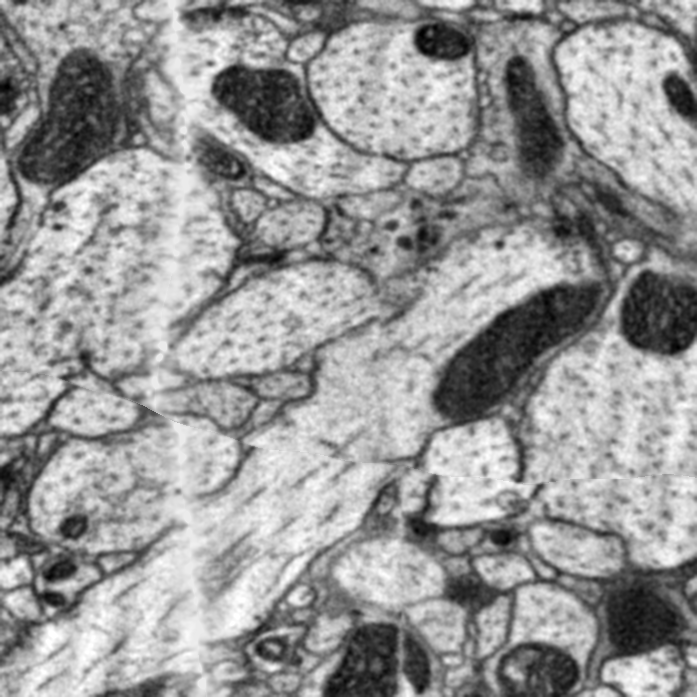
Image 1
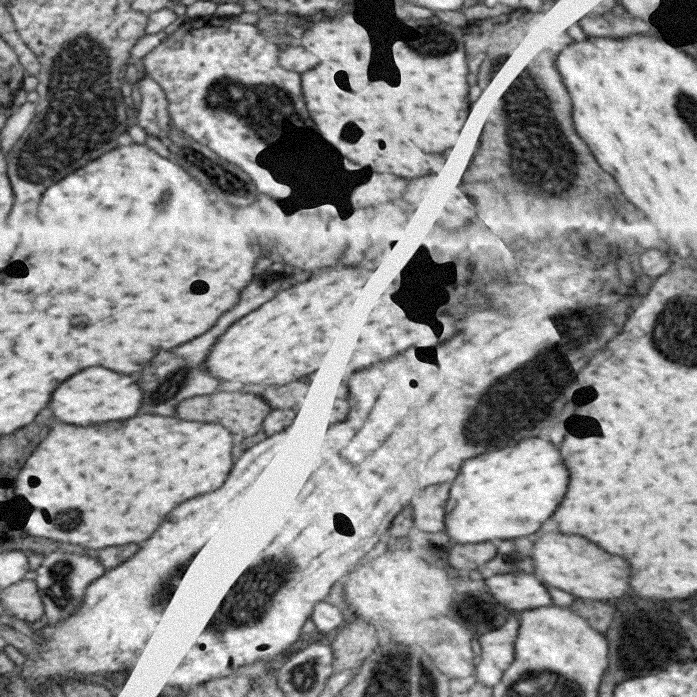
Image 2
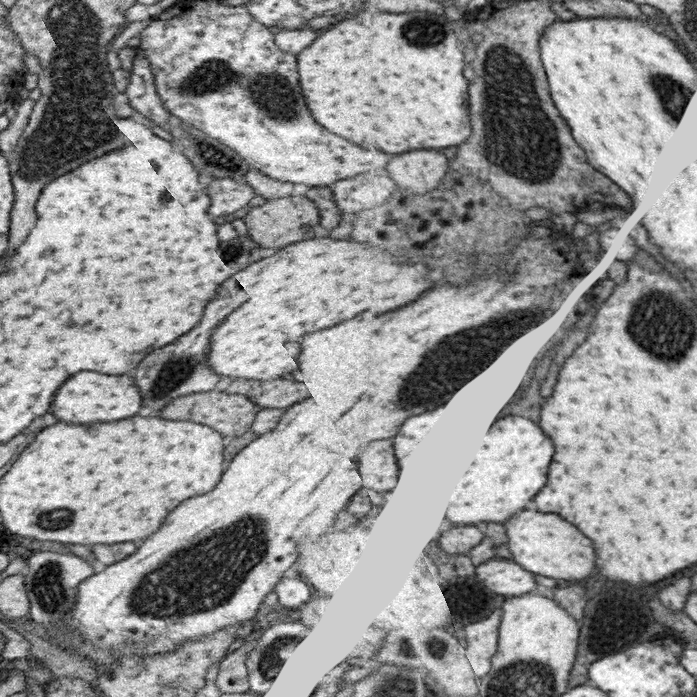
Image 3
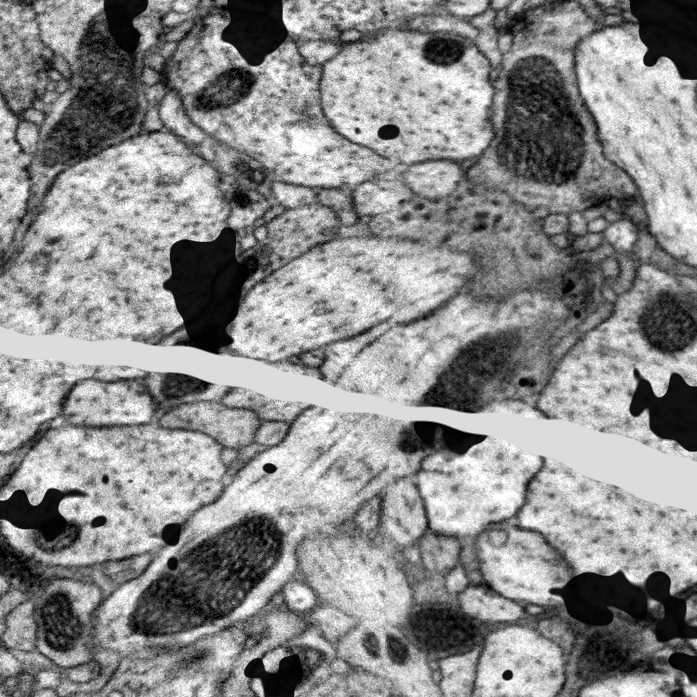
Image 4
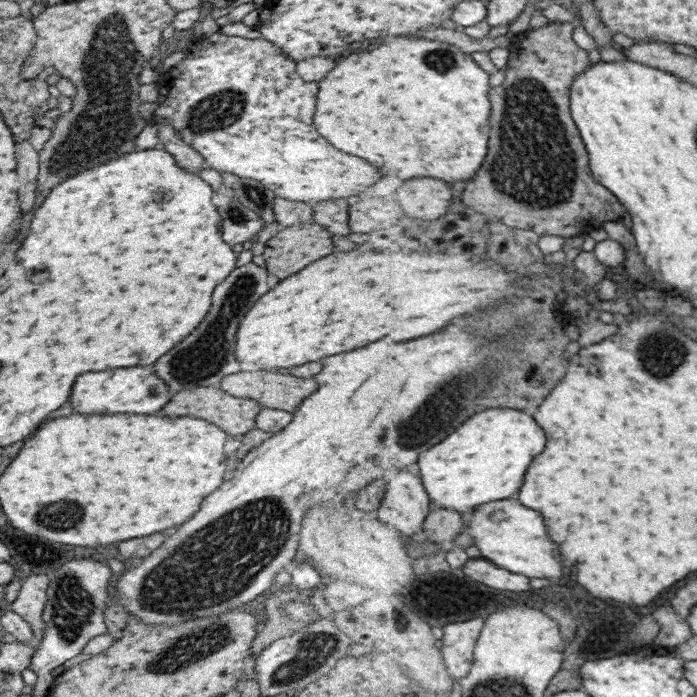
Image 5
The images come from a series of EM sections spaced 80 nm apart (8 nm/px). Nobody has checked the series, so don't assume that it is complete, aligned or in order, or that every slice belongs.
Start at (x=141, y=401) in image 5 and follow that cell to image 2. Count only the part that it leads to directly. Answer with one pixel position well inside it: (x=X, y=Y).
(x=97, y=395)

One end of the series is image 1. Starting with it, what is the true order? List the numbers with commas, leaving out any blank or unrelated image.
1, 2, 3, 4, 5

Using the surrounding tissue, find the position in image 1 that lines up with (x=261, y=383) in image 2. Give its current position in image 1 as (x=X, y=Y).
(x=243, y=372)

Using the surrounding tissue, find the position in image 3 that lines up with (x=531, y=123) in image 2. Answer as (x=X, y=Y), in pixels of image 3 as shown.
(x=514, y=101)

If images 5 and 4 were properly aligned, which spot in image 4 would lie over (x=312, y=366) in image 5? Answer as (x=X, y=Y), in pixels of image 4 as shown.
(x=315, y=353)

